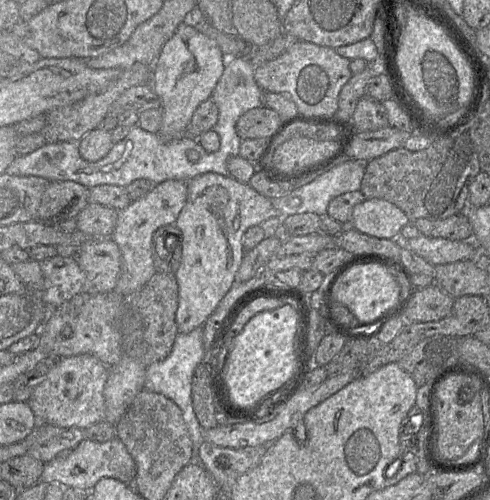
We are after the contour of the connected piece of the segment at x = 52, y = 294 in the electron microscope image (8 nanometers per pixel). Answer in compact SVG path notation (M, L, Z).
M56 255L41 261L40 267L44 289L39 292L49 309L62 305L84 290L85 274L74 259Z

